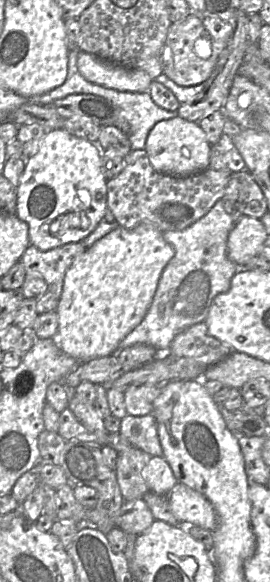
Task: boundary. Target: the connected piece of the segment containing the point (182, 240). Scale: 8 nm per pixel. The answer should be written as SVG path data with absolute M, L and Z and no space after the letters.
M221 199L189 227L163 232L163 238L174 247L175 255L161 274L144 319L124 337L118 349L147 344L162 354L169 351L172 341L179 333L205 321L213 299L230 288L232 277L240 269L227 255L227 238L234 224L224 210Z

